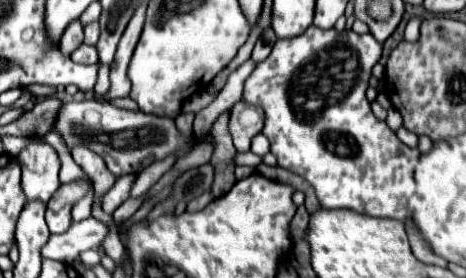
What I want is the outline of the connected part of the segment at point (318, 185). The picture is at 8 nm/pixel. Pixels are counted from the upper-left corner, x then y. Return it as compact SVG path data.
M310 25L302 35L278 39L272 53L254 67L244 81L242 101L264 109L262 133L278 157L278 165L304 177L316 191L324 209L348 207L372 217L388 217L404 221L410 215L410 201L416 193L414 165L420 157L418 149L404 145L396 133L378 121L366 99L372 67L382 55L382 45L370 35L350 31L320 29Z

